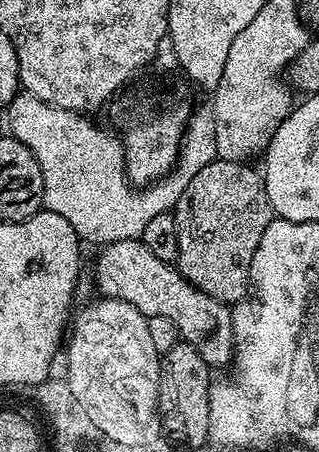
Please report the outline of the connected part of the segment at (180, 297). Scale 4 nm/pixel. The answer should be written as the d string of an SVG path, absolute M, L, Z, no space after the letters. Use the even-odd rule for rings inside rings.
M141 239L116 241L101 250L98 262L92 265L94 283L102 297L120 299L132 303L147 319L163 317L176 323L181 340L194 346L196 351L212 367L229 366L234 360L234 318L225 301L217 301L212 295L196 288L182 276L173 264L156 259Z

